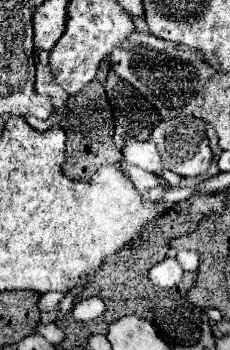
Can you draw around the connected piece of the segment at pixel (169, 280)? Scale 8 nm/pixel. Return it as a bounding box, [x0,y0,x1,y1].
[149,258,183,290]

